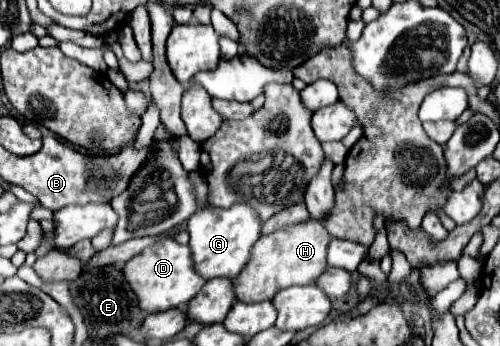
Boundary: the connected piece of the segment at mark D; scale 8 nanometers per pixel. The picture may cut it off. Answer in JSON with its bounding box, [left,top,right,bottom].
[122,239,206,313]

